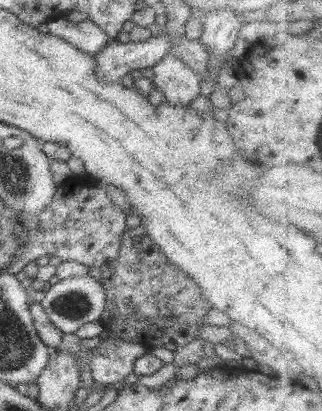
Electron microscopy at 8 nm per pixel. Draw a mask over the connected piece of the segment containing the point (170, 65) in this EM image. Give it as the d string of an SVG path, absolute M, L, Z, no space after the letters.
M167 53L151 67L152 85L159 88L165 103L171 106L187 105L199 95L201 76L187 68L175 54Z

